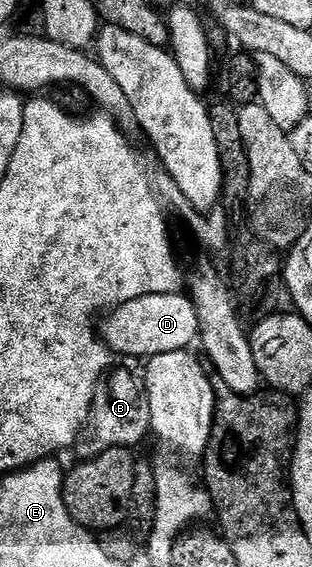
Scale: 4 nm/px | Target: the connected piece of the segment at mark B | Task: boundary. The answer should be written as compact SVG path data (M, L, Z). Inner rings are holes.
M119 367L108 372L105 380L96 389L87 426L79 434L73 449L74 452L79 452L80 462L91 461L94 457L105 455L114 449L136 447L135 445L141 444L150 433L151 416L144 386L139 379L129 375L126 368Z

